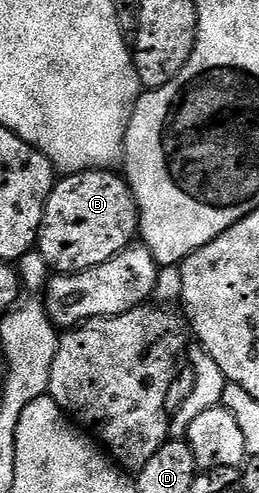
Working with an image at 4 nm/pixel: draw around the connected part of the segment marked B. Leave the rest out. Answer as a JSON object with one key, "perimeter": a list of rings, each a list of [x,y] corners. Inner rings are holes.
{"perimeter":[[[96,168],[93,172],[74,172],[65,175],[63,178],[57,179],[52,186],[52,193],[46,202],[46,210],[42,218],[42,226],[40,227],[40,239],[38,241],[38,250],[42,254],[42,258],[46,258],[49,269],[55,270],[60,274],[67,274],[70,272],[81,272],[87,268],[98,266],[102,262],[106,262],[110,258],[114,258],[114,254],[118,254],[122,249],[128,247],[137,239],[138,229],[140,227],[140,213],[136,211],[136,199],[132,196],[132,188],[128,184],[127,179],[123,175],[117,174],[112,170],[105,170]]]}

